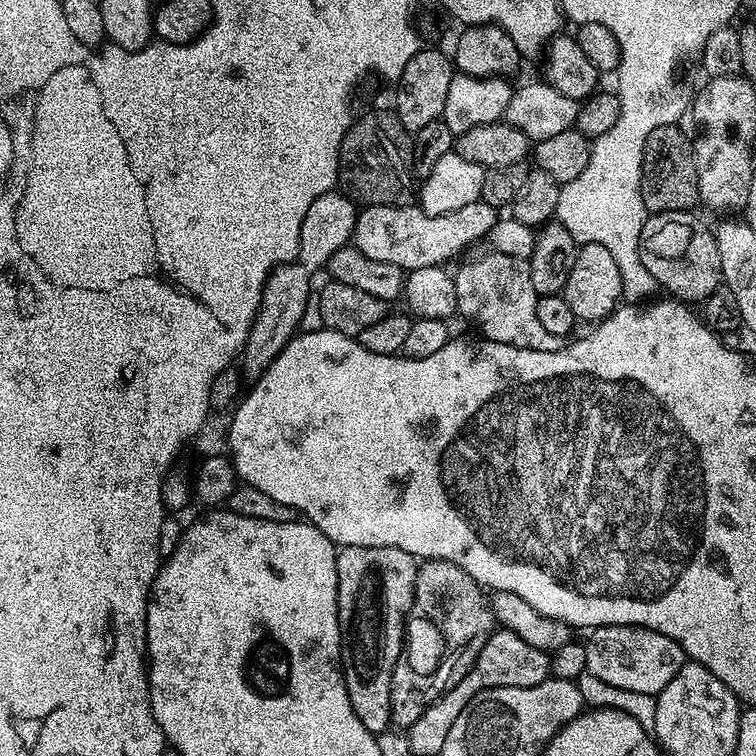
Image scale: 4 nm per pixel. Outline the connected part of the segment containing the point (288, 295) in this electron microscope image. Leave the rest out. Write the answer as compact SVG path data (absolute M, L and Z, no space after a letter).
M297 262L280 264L268 276L260 299L260 309L256 311L256 317L252 323L252 329L248 331L248 341L244 344L242 353L242 361L244 360L242 372L247 379L249 376L249 381L255 382L271 366L274 358L278 358L280 351L290 343L293 336L297 335L307 300L314 294L312 280L313 277L306 267Z

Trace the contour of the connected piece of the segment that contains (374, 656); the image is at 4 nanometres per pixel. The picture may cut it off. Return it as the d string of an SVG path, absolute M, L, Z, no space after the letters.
M350 546L341 547L336 554L336 569L338 570L338 622L340 623L340 666L344 670L346 694L350 694L350 706L354 706L354 714L358 714L358 722L366 726L373 734L381 734L392 724L392 668L398 662L400 650L404 646L404 626L408 619L408 611L412 609L414 586L416 585L417 561L406 550L390 546Z

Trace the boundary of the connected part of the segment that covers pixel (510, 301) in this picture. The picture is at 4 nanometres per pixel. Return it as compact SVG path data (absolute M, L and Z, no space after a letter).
M488 250L485 256L476 256L473 260L466 261L460 269L455 269L454 279L456 281L457 313L461 317L464 315L480 331L477 333L483 339L543 352L553 352L561 348L561 337L546 334L542 322L538 322L538 306L536 305L538 297L534 290L534 282L530 282L530 266L526 260L519 260L495 250Z

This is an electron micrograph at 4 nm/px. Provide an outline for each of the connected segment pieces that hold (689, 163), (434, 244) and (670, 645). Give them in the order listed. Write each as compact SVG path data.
M676 124L658 126L650 138L646 138L642 158L640 193L645 209L654 212L687 212L700 204L696 155L692 149L693 137L688 136Z
M482 199L470 202L470 206L462 206L462 210L437 216L427 216L419 206L373 204L359 209L352 240L355 248L362 250L366 258L374 258L374 262L390 262L390 266L405 270L425 268L443 265L448 262L444 260L454 259L475 240L483 241L497 219L498 210Z
M608 624L605 628L591 629L587 636L588 640L583 641L587 672L602 678L609 686L618 686L618 690L657 697L686 662L682 646L674 638L635 624Z

